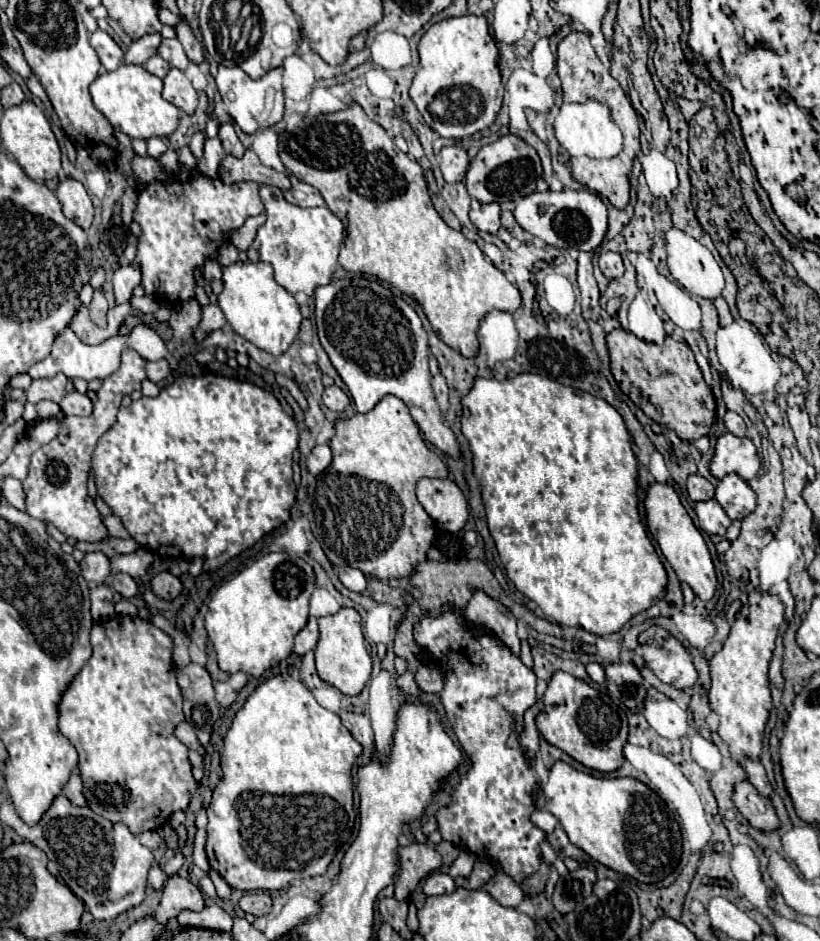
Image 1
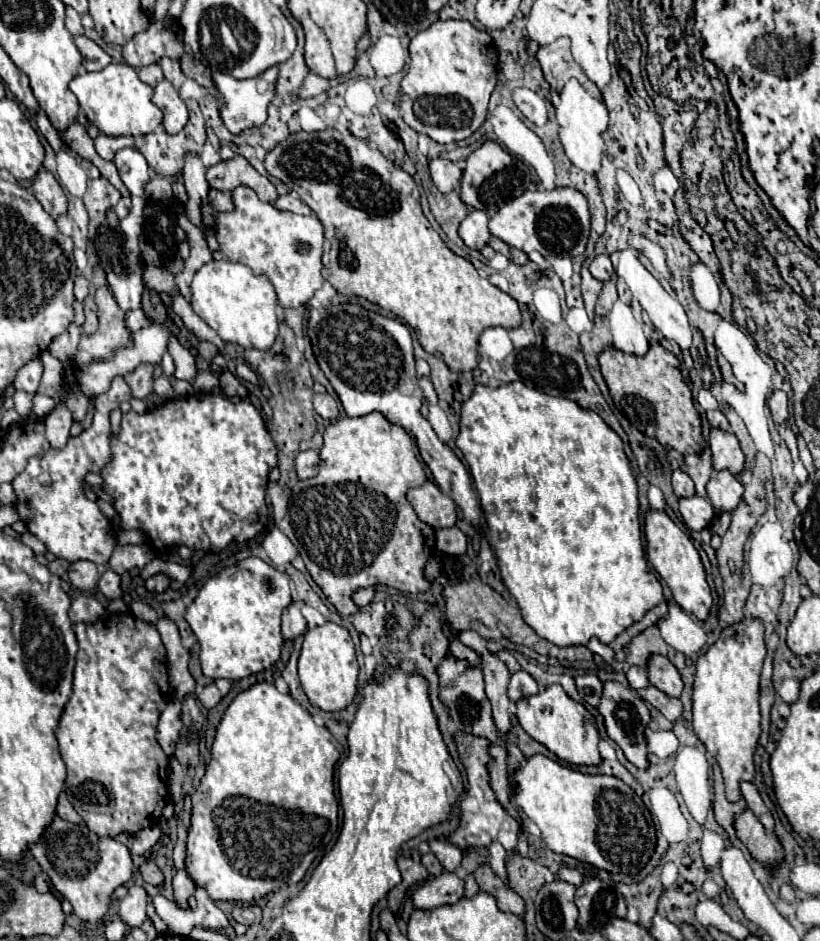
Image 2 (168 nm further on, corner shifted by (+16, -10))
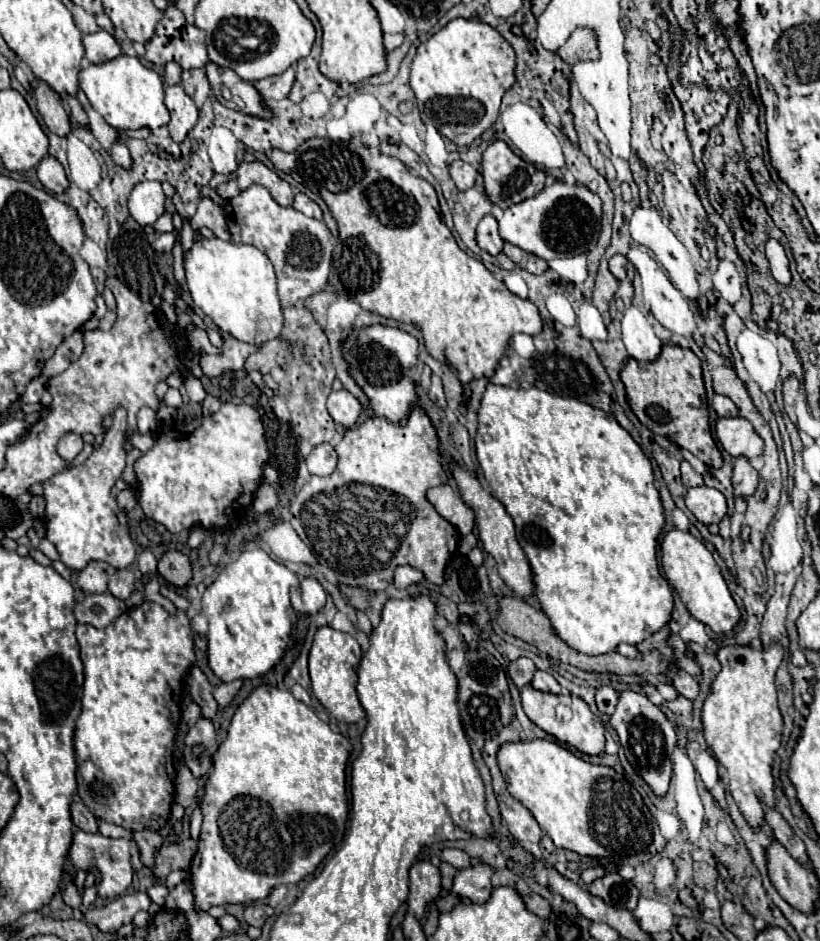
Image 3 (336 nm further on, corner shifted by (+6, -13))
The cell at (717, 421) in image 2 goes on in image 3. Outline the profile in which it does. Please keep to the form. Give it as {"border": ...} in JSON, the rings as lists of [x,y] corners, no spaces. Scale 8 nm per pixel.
{"border":[[[714,396],[714,402],[712,402],[712,408],[716,410],[716,414],[718,414],[718,418],[722,418],[722,416],[738,416],[738,408],[736,408],[736,404],[730,400],[730,398],[726,398],[726,396]]]}

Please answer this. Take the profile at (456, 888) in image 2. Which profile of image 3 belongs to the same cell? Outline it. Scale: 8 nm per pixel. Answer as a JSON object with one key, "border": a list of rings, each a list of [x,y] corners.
{"border":[[[488,864],[458,870],[458,874],[454,876],[452,894],[470,898],[474,904],[484,904],[492,892],[492,884],[490,884],[492,872],[494,870]]]}

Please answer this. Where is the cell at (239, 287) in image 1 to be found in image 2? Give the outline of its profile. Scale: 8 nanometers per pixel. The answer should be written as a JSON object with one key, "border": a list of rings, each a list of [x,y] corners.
{"border":[[[208,261],[202,265],[190,283],[190,305],[226,343],[236,343],[244,349],[268,349],[278,333],[276,293],[266,275],[256,275],[248,265],[234,261]]]}

